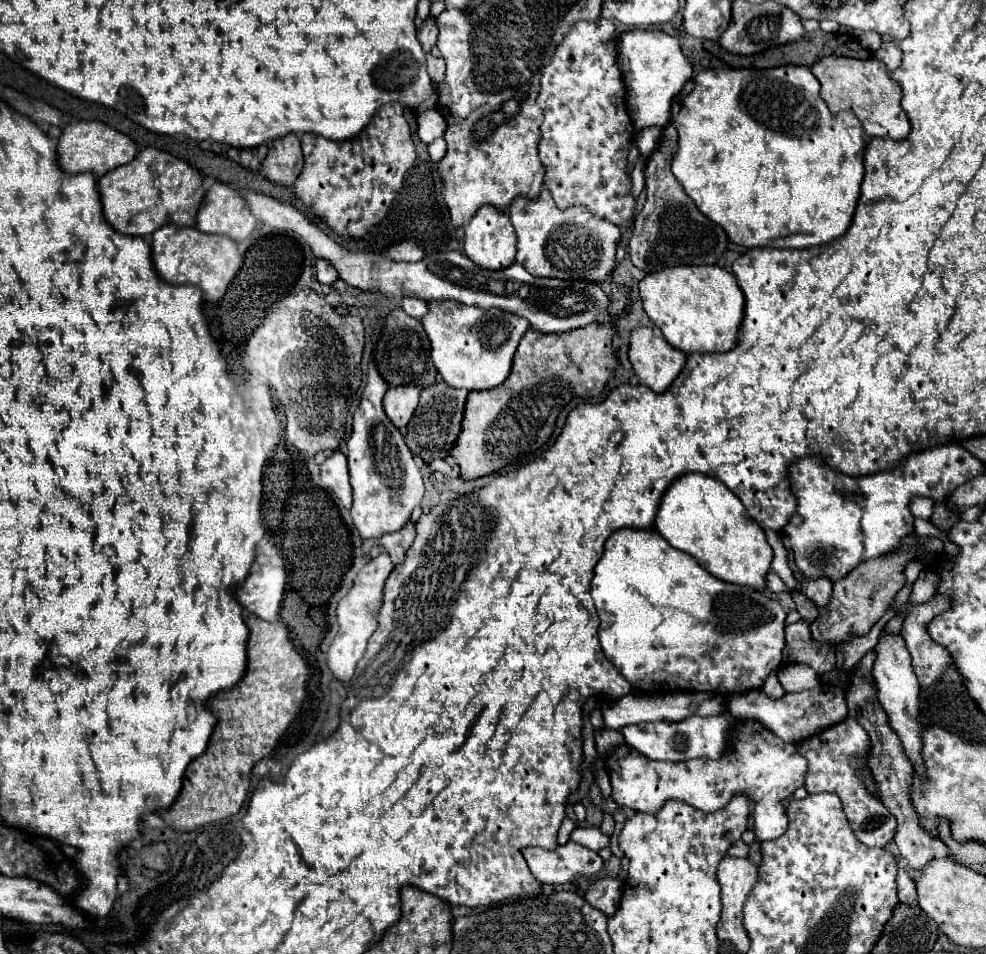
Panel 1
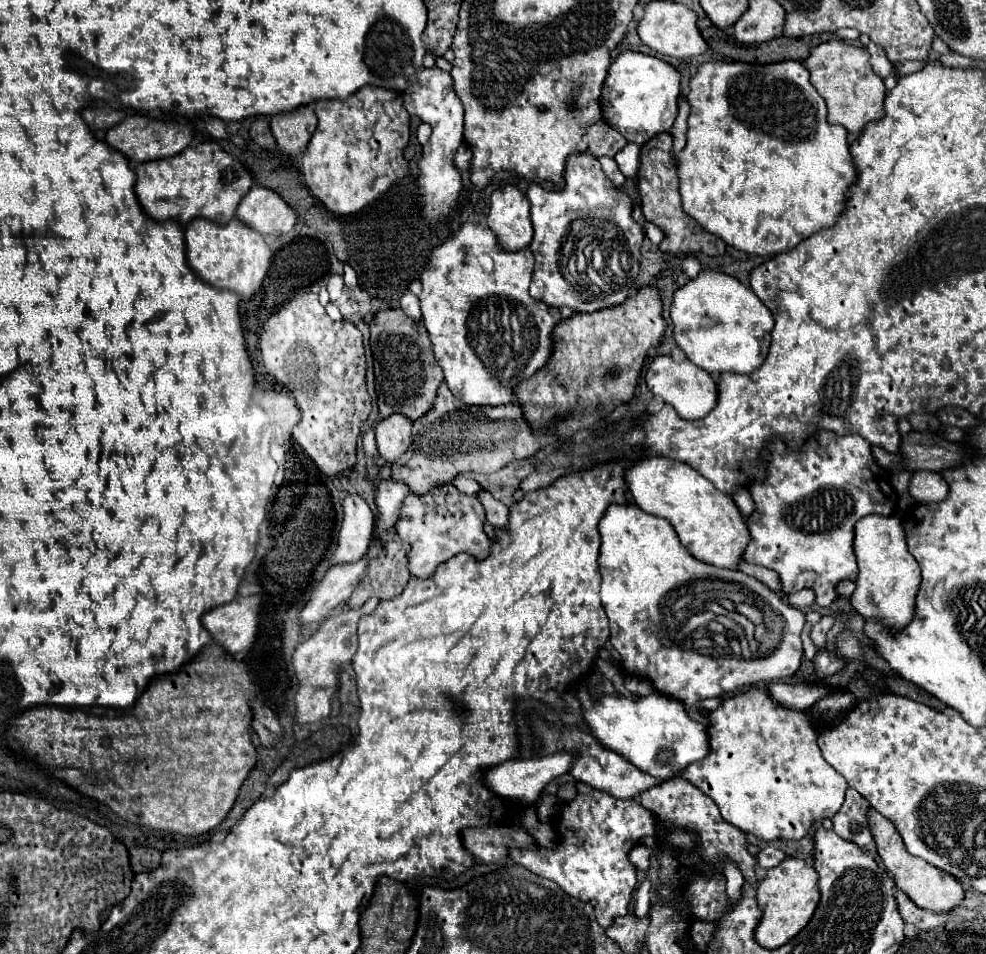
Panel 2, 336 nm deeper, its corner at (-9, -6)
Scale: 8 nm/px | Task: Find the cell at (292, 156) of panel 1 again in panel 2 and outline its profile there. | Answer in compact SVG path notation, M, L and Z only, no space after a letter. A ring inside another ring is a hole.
M313 105L297 107L297 111L287 111L271 117L271 131L279 147L291 157L303 153L315 127L317 127L317 117Z

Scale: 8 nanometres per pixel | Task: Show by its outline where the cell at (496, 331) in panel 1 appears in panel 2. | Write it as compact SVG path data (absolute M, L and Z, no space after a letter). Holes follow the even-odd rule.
M479 223L461 225L441 247L429 257L427 269L421 273L423 291L421 311L427 327L435 359L443 369L445 383L451 393L467 405L507 405L515 401L515 387L535 371L545 367L553 353L551 333L561 321L557 307L545 305L529 295L533 273L533 253L529 247L505 251L499 247L497 235Z

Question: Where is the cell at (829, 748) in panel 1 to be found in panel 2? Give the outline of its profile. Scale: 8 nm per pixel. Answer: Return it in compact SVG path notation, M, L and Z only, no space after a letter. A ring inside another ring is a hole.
M847 789L843 807L831 819L833 831L841 839L847 839L859 847L869 845L873 837L871 837L869 823L867 823L867 809L869 809L869 803L865 801L865 797L861 797L855 789Z

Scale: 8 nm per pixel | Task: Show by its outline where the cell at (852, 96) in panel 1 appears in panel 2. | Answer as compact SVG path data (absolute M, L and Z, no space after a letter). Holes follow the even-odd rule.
M827 41L811 49L803 65L811 73L811 83L827 103L827 121L831 125L843 125L851 133L861 133L869 121L883 115L885 85L873 71L869 53L863 47L853 47L843 41Z

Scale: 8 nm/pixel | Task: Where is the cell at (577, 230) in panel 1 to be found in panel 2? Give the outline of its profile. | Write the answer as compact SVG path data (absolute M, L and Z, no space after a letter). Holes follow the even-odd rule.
M589 153L569 156L565 167L565 187L561 191L549 191L533 183L527 189L527 197L531 203L531 221L535 229L533 241L529 245L535 255L531 295L553 307L571 307L575 313L593 313L623 303L639 273L639 249L643 243L643 231L631 217L633 201L605 177L597 157ZM605 267L613 271L615 283L605 283Z

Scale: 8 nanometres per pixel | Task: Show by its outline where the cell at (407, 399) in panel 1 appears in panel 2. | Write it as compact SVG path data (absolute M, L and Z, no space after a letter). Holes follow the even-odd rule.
M391 415L375 427L375 433L379 457L393 463L407 451L411 443L411 421L405 415Z

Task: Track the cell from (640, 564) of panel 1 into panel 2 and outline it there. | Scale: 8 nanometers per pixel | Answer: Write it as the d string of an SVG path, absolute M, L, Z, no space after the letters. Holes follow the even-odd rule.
M633 503L609 505L599 521L599 533L601 595L603 609L609 617L609 639L621 655L623 667L629 675L645 679L657 691L695 707L699 699L719 697L721 693L733 693L741 687L791 677L799 669L803 657L799 633L805 625L805 613L797 607L785 605L777 593L767 589L755 577L747 577L745 573L733 569L719 569L695 559L681 545L669 521L649 515ZM737 597L741 597L739 605L735 603ZM643 611L647 613L645 619L641 617ZM705 611L717 615L715 623L691 631L691 617ZM651 625L655 625L657 631L651 631Z

